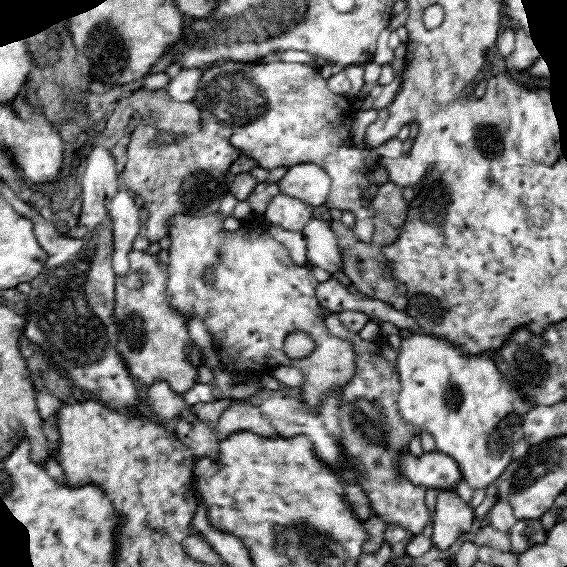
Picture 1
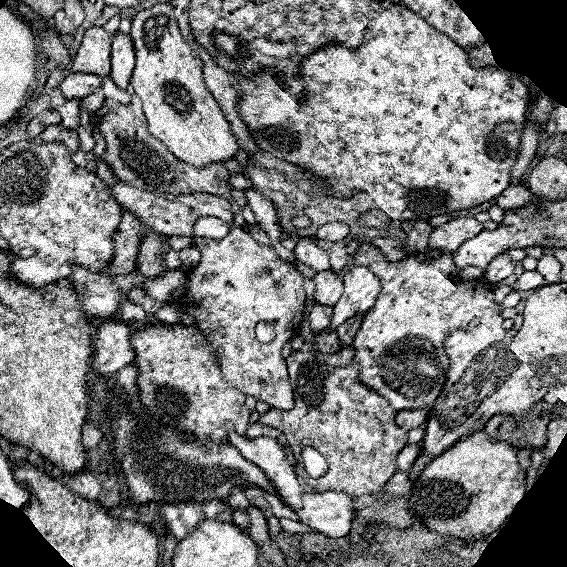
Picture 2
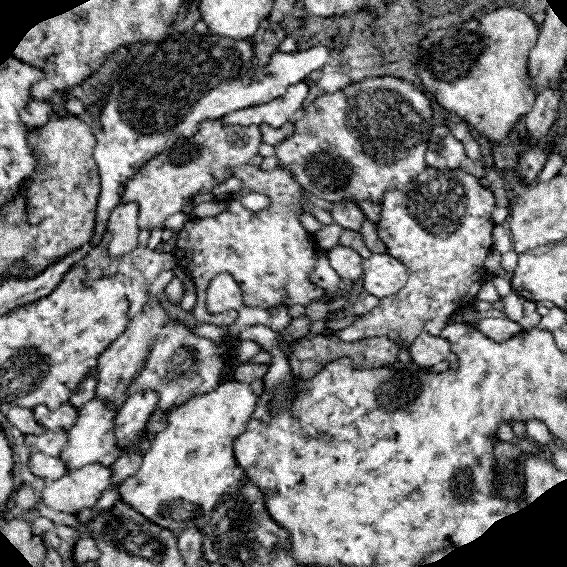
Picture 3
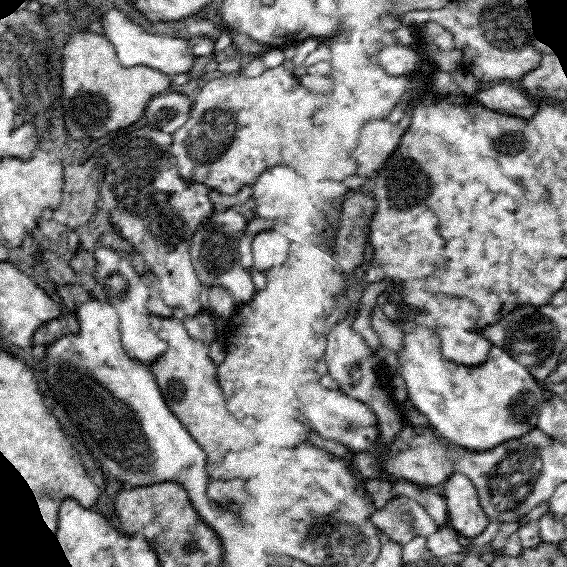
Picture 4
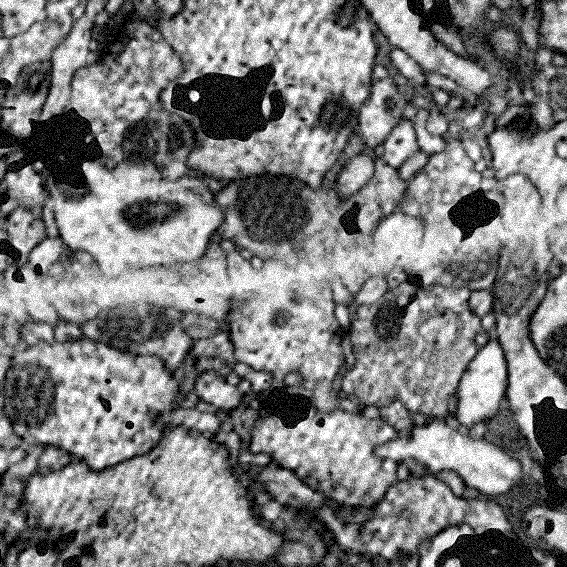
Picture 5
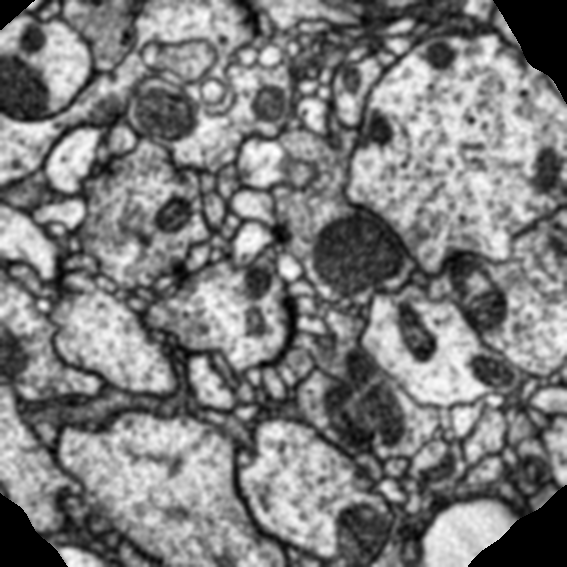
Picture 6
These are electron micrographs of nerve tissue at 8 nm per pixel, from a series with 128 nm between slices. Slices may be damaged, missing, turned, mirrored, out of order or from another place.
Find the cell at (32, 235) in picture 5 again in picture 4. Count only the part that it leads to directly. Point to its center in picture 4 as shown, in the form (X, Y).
(467, 515)

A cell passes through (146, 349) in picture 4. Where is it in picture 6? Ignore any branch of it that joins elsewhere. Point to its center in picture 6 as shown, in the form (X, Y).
(8, 235)

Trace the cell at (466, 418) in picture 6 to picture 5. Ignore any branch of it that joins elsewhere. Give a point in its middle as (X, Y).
(49, 250)

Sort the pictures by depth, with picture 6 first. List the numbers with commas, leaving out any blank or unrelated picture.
6, 5, 2, 1, 3, 4

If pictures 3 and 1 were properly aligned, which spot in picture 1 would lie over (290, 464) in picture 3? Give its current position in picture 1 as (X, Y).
(491, 313)

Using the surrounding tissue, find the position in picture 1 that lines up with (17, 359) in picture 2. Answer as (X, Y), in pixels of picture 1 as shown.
(113, 467)

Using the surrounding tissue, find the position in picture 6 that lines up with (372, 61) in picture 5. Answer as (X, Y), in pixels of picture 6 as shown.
(391, 72)

